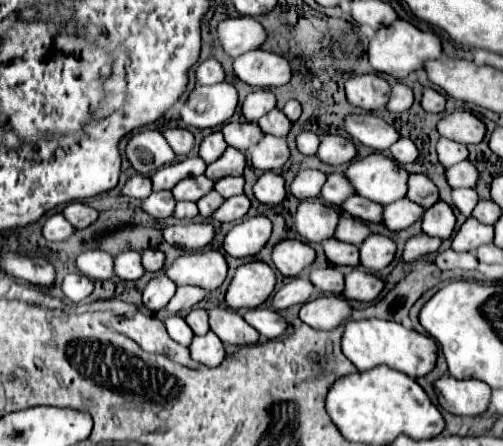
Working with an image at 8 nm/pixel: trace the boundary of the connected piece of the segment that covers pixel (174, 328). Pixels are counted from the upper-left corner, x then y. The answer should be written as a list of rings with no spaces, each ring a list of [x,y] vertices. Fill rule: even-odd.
[[[169,316],[169,318],[165,320],[165,326],[167,326],[169,336],[171,336],[175,342],[179,342],[179,344],[183,344],[183,346],[189,346],[189,344],[191,344],[191,338],[193,338],[195,334],[193,334],[193,330],[187,326],[187,322],[185,322],[181,316]]]

